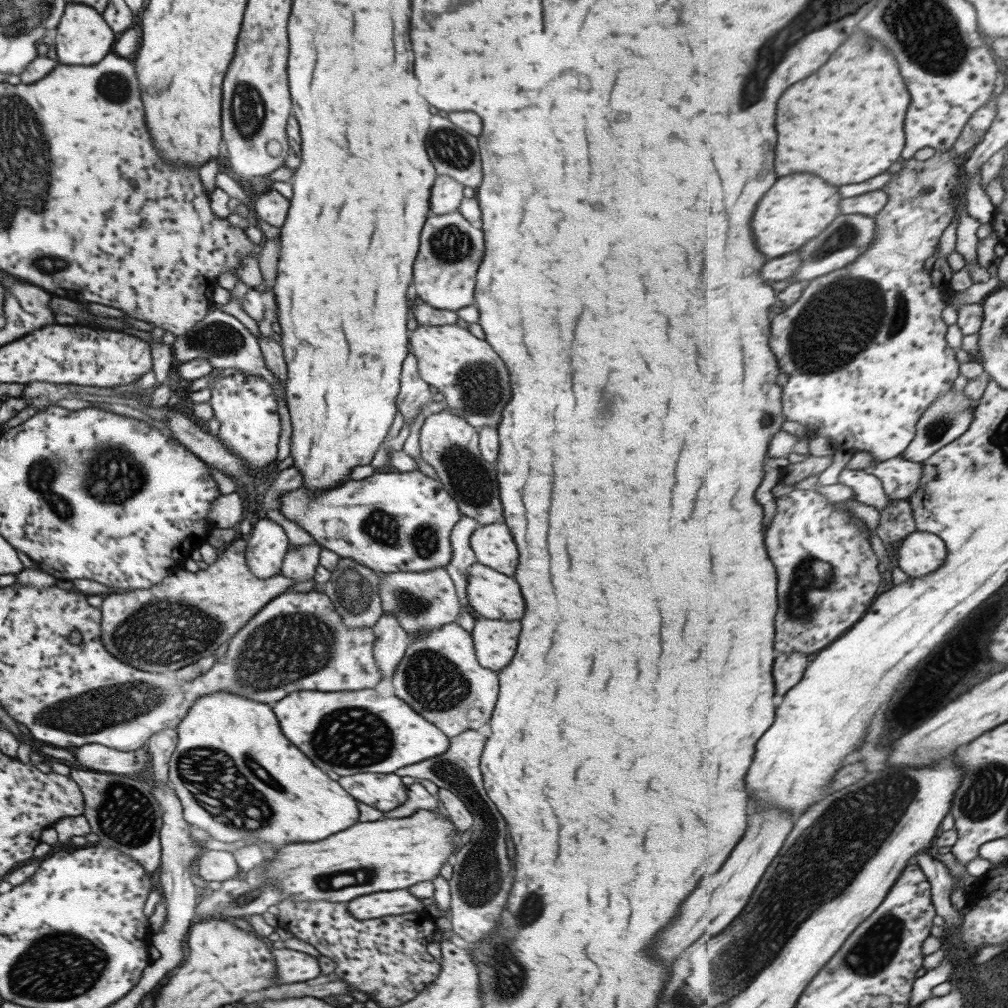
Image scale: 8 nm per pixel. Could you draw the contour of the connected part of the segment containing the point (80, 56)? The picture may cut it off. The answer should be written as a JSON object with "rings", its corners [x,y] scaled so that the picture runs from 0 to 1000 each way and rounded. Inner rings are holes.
{"rings":[[[65,3],[63,15],[62,16],[56,33],[52,37],[56,56],[59,63],[85,64],[98,63],[111,52],[115,42],[114,32],[103,22],[101,14],[86,4]]]}

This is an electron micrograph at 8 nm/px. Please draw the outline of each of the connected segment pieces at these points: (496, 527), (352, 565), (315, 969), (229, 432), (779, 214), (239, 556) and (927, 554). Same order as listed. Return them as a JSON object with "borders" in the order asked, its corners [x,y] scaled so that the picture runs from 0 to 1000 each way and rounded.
{"borders":[[[[501,519],[475,521],[468,529],[466,540],[474,559],[510,571],[515,546]]],[[[338,553],[333,563],[328,567],[327,574],[321,578],[321,588],[331,599],[331,603],[339,610],[342,622],[355,624],[357,622],[369,622],[380,609],[379,597],[377,597],[376,577],[377,571],[372,565],[354,559],[348,554]]],[[[270,941],[270,952],[274,953],[273,977],[304,974],[317,967],[315,950],[302,944]]],[[[235,369],[216,376],[209,385],[207,398],[212,407],[211,413],[218,420],[215,432],[223,443],[246,461],[246,466],[258,468],[275,456],[278,411],[272,388],[263,375]]],[[[788,173],[774,177],[762,190],[750,212],[750,236],[763,257],[772,257],[794,249],[806,236],[813,234],[835,214],[835,192],[831,185],[821,183],[810,173]]],[[[244,536],[232,537],[220,552],[203,565],[188,567],[184,563],[177,563],[149,583],[103,591],[99,606],[100,634],[104,644],[115,654],[122,655],[140,666],[151,668],[174,666],[199,653],[212,650],[215,642],[222,637],[226,638],[262,601],[293,578],[279,567],[265,574],[257,574],[245,561],[244,541]]],[[[907,528],[895,537],[892,560],[904,573],[927,569],[939,558],[942,544],[937,534],[925,528]]]]}

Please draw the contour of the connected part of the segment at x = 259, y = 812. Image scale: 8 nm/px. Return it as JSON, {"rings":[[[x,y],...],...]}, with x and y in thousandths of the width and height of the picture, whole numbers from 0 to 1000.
{"rings":[[[212,686],[211,688],[200,689],[190,697],[185,710],[176,718],[174,722],[177,727],[177,740],[169,752],[169,776],[175,782],[175,788],[181,794],[185,813],[194,821],[202,821],[207,828],[218,835],[234,835],[241,833],[245,838],[255,837],[256,839],[276,838],[282,839],[290,836],[313,835],[321,833],[334,825],[347,821],[350,817],[356,815],[355,795],[337,780],[333,774],[327,773],[320,764],[317,764],[310,754],[308,754],[296,741],[288,738],[279,725],[278,717],[271,705],[271,698],[248,694],[243,690],[227,688],[224,686]]]}

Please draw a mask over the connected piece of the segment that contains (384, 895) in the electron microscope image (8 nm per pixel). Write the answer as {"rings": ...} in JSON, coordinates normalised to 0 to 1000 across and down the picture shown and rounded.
{"rings":[[[405,882],[377,884],[355,889],[345,895],[345,903],[355,912],[363,913],[420,903],[421,897]]]}

